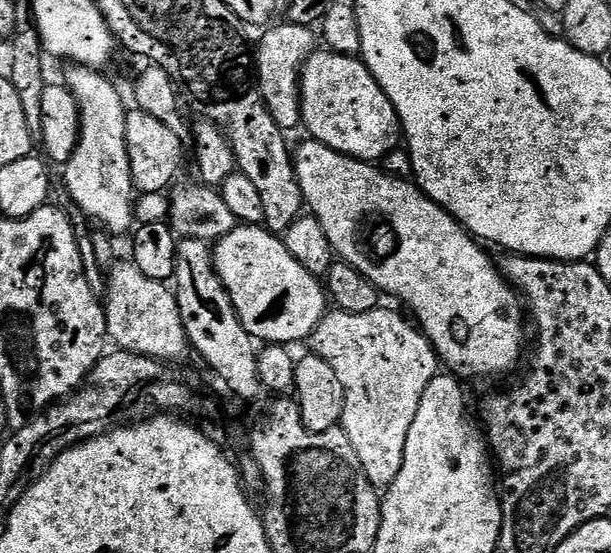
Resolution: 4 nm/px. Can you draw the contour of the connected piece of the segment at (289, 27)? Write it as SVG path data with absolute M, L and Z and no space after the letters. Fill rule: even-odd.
M288 21L279 23L270 26L264 32L266 35L262 37L261 44L258 47L256 44L255 79L259 84L261 96L277 124L281 126L282 131L292 133L296 127L302 126L301 70L318 46L319 39L313 27L304 27Z

